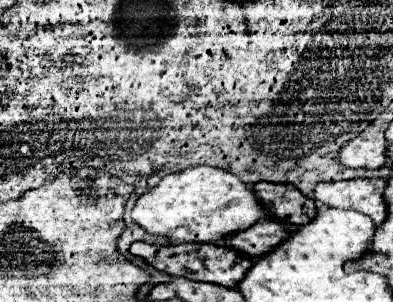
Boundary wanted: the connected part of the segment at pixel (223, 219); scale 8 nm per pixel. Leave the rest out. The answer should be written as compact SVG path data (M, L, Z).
M192 166L178 174L168 174L156 188L140 196L132 210L134 222L146 232L168 236L176 242L198 244L224 240L226 236L242 232L266 216L270 216L270 212L264 210L248 184L232 172L212 166Z

